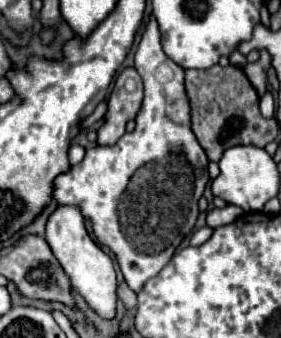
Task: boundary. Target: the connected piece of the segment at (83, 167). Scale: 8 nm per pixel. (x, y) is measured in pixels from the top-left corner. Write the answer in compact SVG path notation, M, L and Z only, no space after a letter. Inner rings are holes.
M150 17L136 49L136 71L144 81L144 101L136 115L136 129L124 133L112 147L88 149L82 163L56 179L54 199L58 205L76 205L80 213L92 221L96 241L114 251L128 287L138 293L150 277L162 271L184 235L194 229L198 199L210 181L210 161L190 129L190 101L184 89L184 69L162 51L154 17ZM142 165L144 179L132 179L134 171ZM170 185L172 195L184 195L184 201L168 201Z

